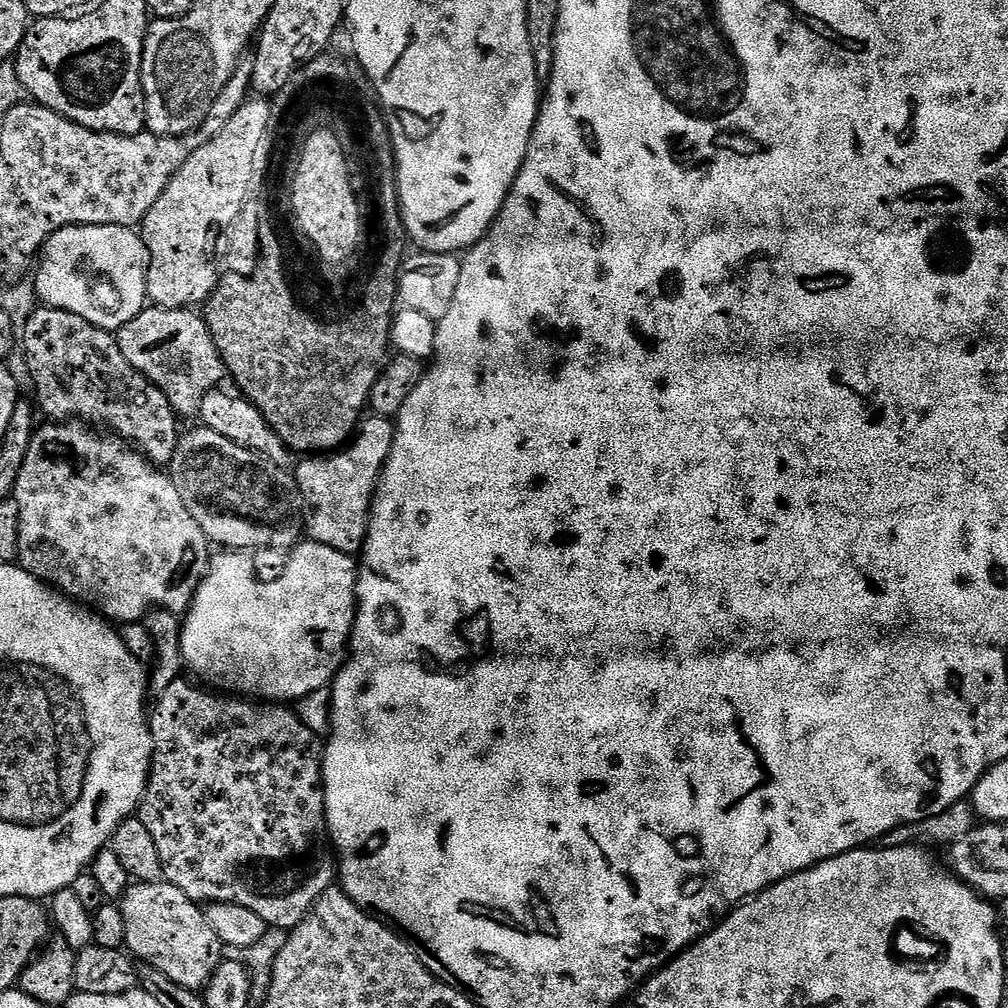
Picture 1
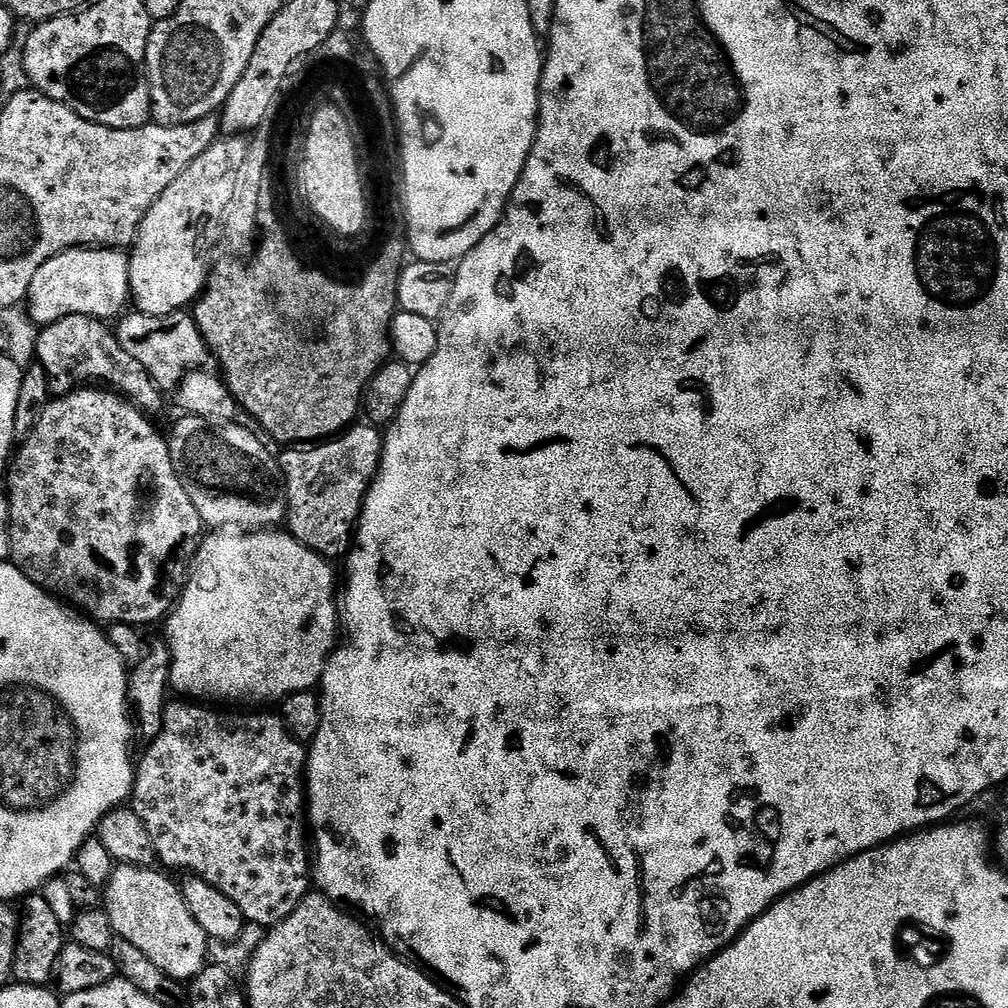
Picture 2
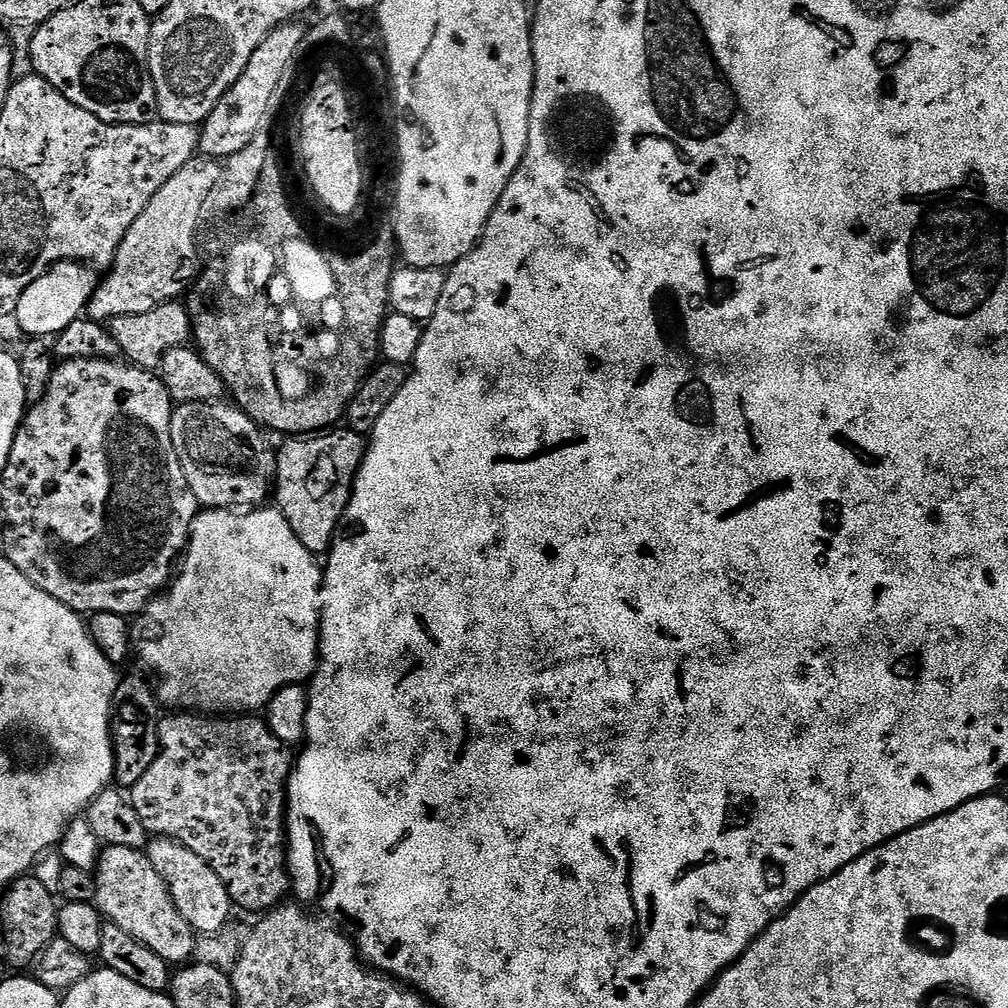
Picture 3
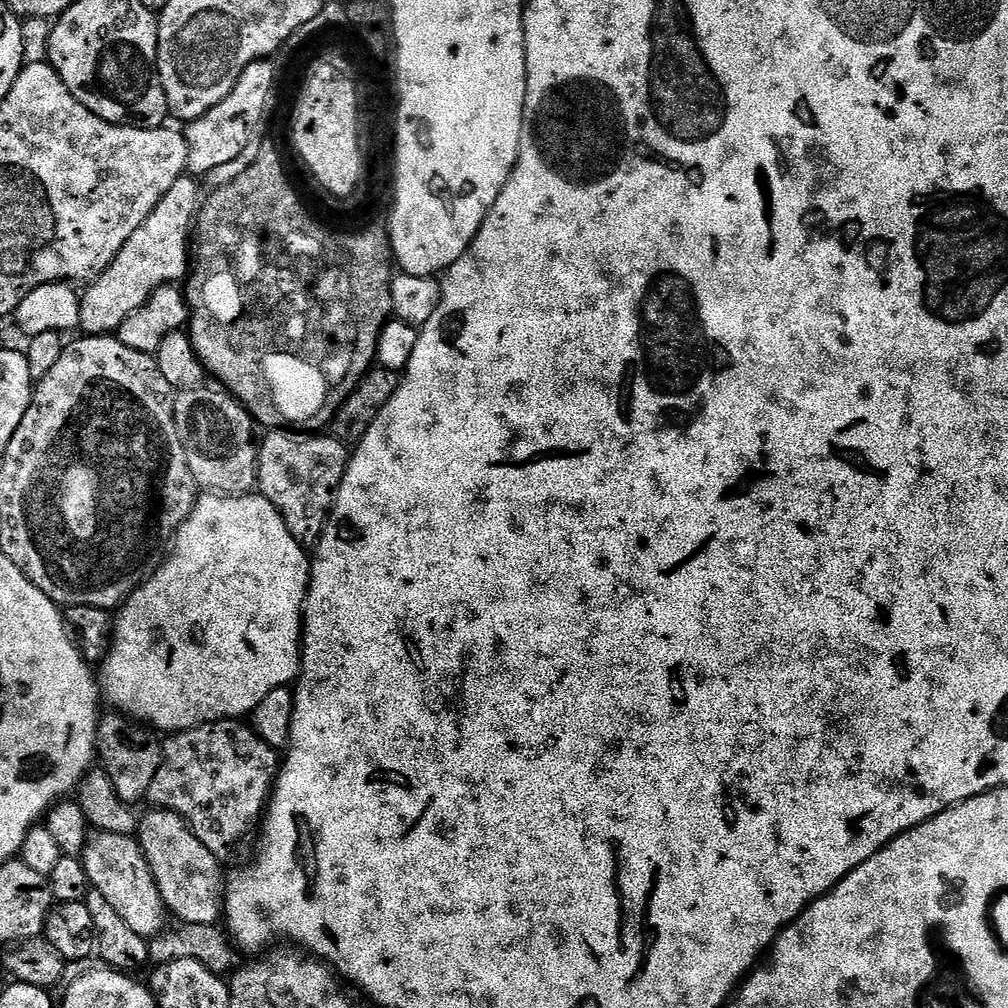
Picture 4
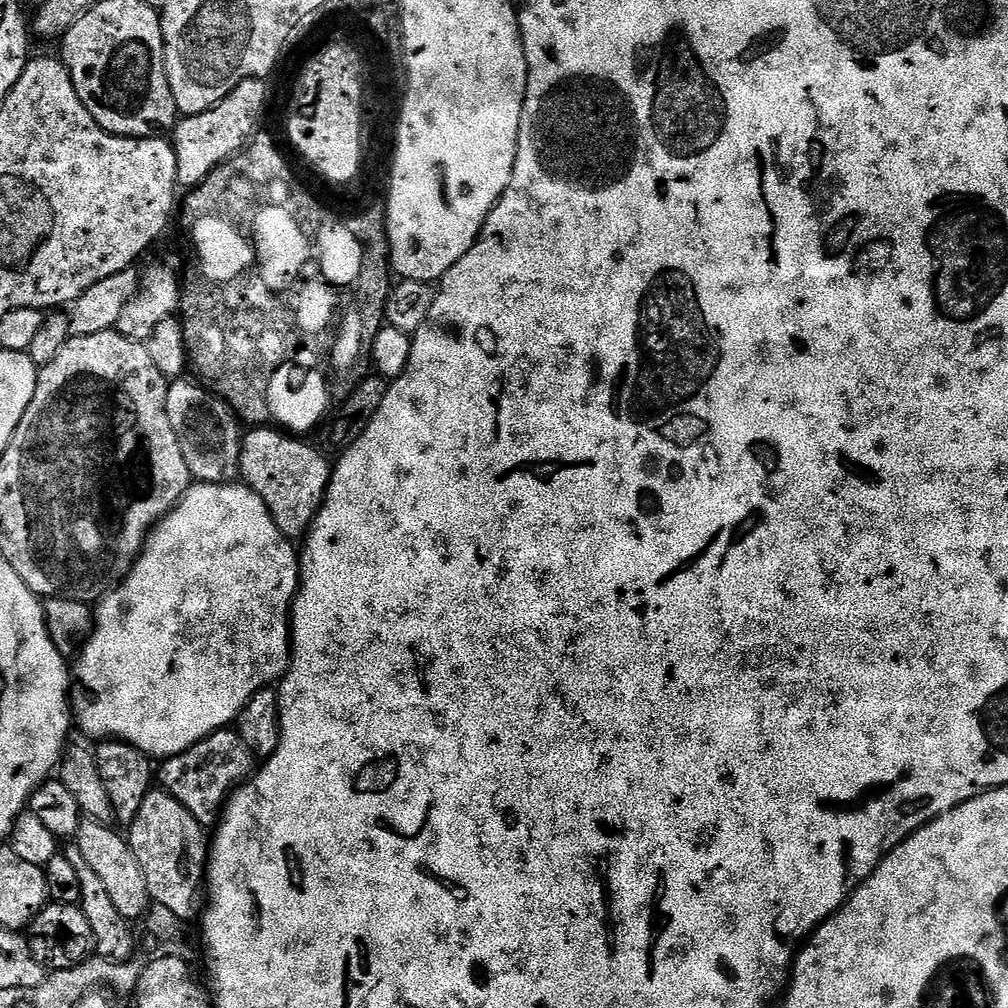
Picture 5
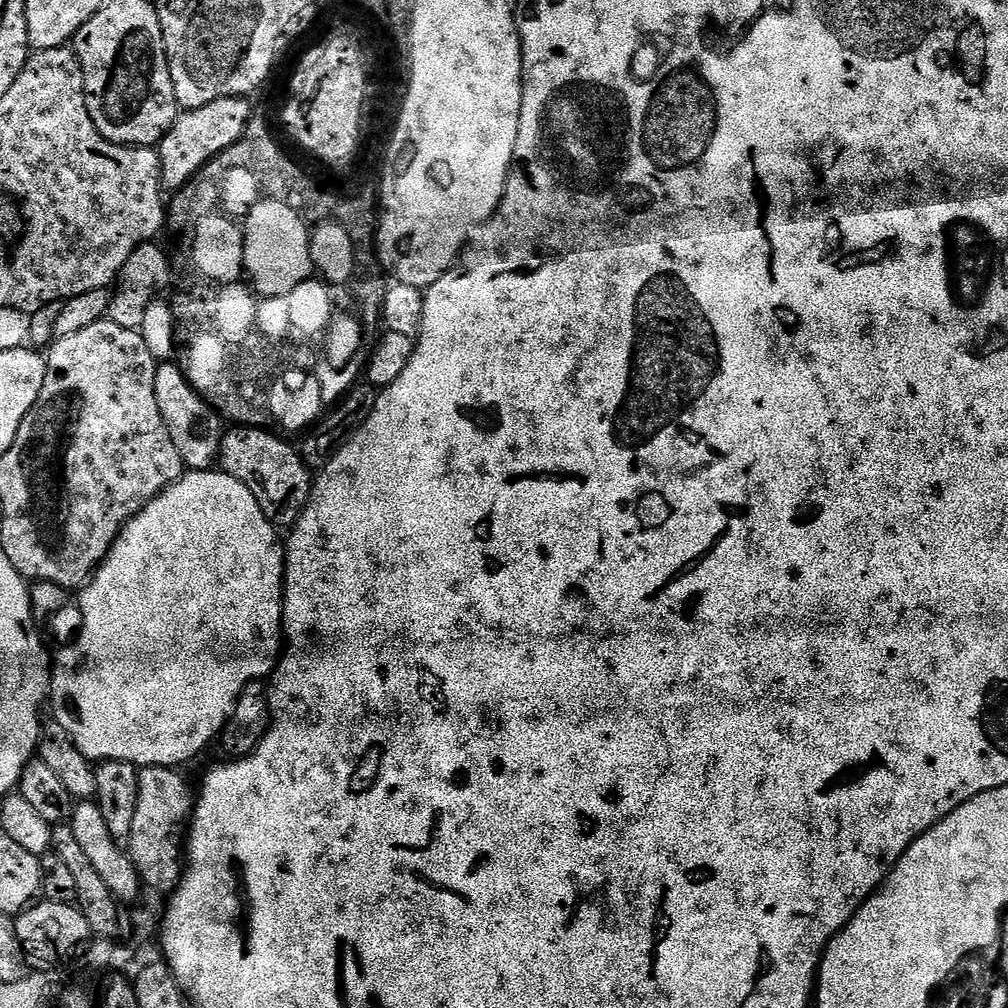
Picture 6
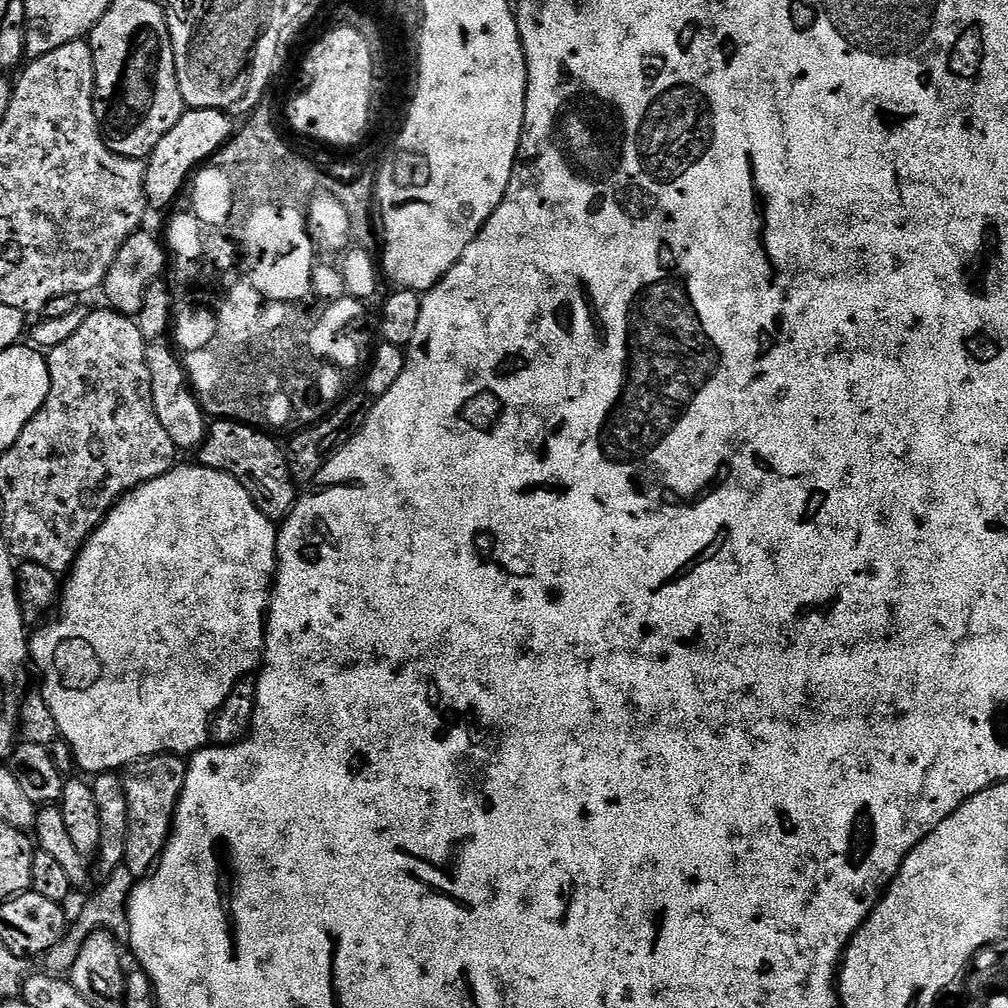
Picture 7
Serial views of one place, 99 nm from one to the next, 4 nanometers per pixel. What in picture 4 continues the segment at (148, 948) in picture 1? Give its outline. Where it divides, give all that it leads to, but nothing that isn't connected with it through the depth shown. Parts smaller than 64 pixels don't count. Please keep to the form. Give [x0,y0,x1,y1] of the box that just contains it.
[82,831,170,938]

